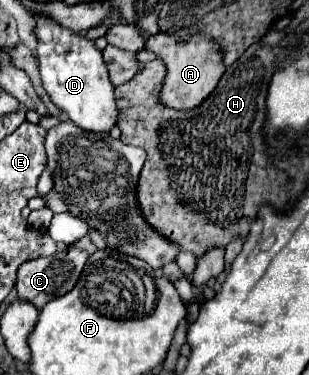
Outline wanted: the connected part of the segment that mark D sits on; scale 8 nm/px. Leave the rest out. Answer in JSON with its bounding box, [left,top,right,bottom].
[35,16,119,132]

